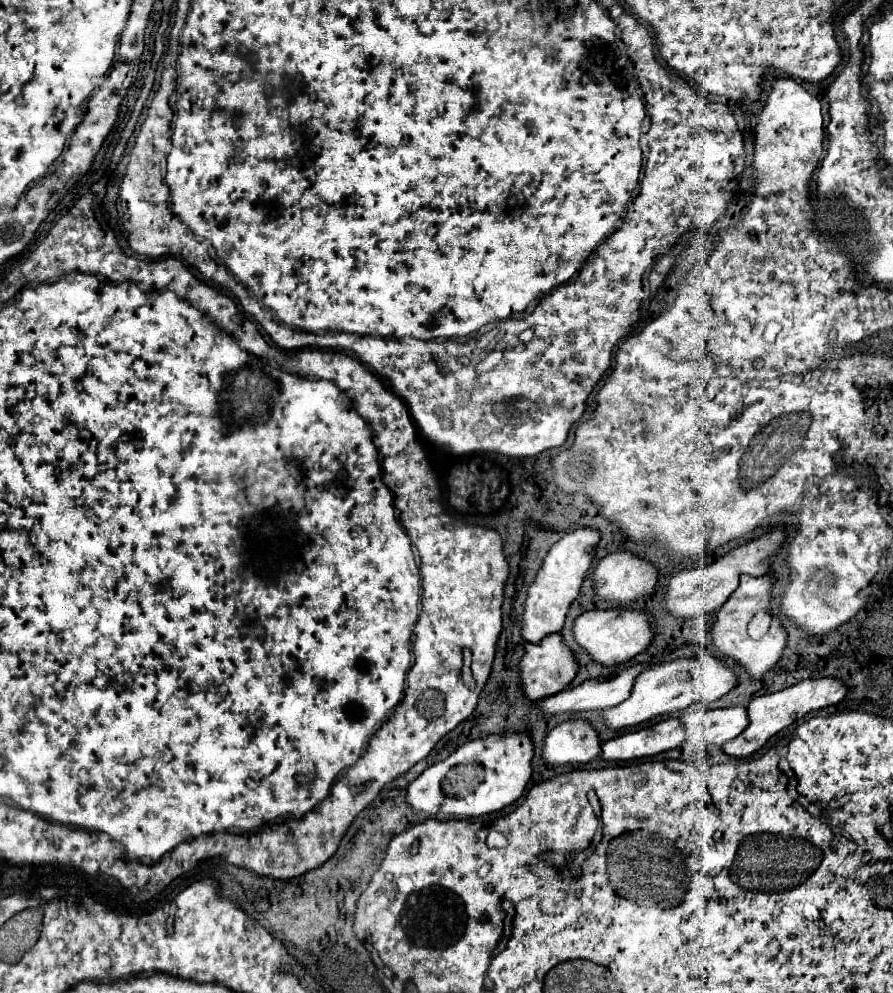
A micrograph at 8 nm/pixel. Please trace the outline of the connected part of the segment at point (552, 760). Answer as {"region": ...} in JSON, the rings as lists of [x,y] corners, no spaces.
{"region":[[[566,720],[546,736],[544,760],[548,764],[586,764],[596,756],[600,756],[600,738],[588,720]]]}

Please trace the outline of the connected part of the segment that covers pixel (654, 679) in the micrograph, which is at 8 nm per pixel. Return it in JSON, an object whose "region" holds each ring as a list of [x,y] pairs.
{"region":[[[700,654],[696,658],[680,658],[674,662],[664,662],[654,668],[644,670],[632,688],[632,696],[624,700],[622,704],[604,710],[602,718],[606,726],[620,730],[620,728],[630,728],[638,726],[650,718],[662,716],[662,714],[672,714],[688,708],[692,702],[714,702],[722,696],[726,696],[732,688],[738,686],[738,678],[732,668],[728,668],[718,656],[712,654]]]}

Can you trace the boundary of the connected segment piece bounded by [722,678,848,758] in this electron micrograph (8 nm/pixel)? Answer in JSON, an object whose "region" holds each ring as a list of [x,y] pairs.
{"region":[[[828,678],[828,680],[800,680],[800,684],[788,686],[788,688],[780,690],[780,692],[764,694],[764,696],[760,696],[760,698],[754,698],[754,700],[748,704],[750,726],[742,732],[740,738],[724,744],[722,750],[724,750],[728,756],[734,756],[734,758],[748,758],[748,756],[752,756],[754,752],[758,752],[776,732],[780,732],[782,728],[790,726],[794,720],[806,716],[808,712],[820,710],[820,708],[824,708],[824,706],[838,704],[846,694],[848,694],[848,688],[844,688],[844,684],[840,684],[840,680]]]}

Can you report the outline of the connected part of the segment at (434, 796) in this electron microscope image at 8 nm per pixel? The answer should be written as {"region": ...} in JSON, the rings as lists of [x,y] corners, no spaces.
{"region":[[[526,732],[488,734],[484,738],[470,740],[446,760],[426,768],[414,782],[410,782],[408,804],[414,810],[426,812],[430,816],[452,818],[478,818],[498,812],[522,796],[532,776],[532,758],[534,744]]]}

